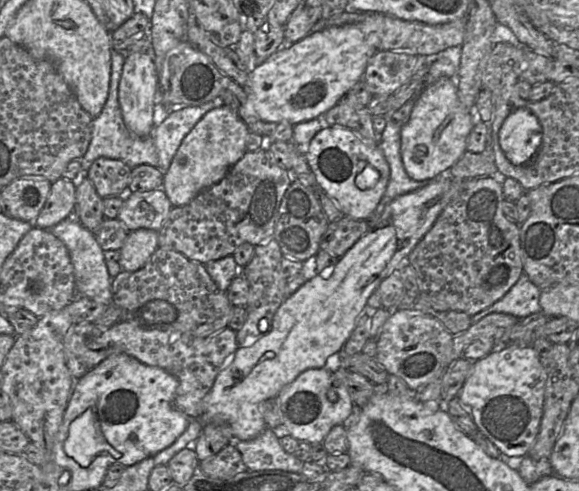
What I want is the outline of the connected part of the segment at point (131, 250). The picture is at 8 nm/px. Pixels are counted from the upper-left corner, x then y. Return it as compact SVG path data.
M138 229L128 233L120 251L120 265L123 271L141 269L158 248L158 232Z

